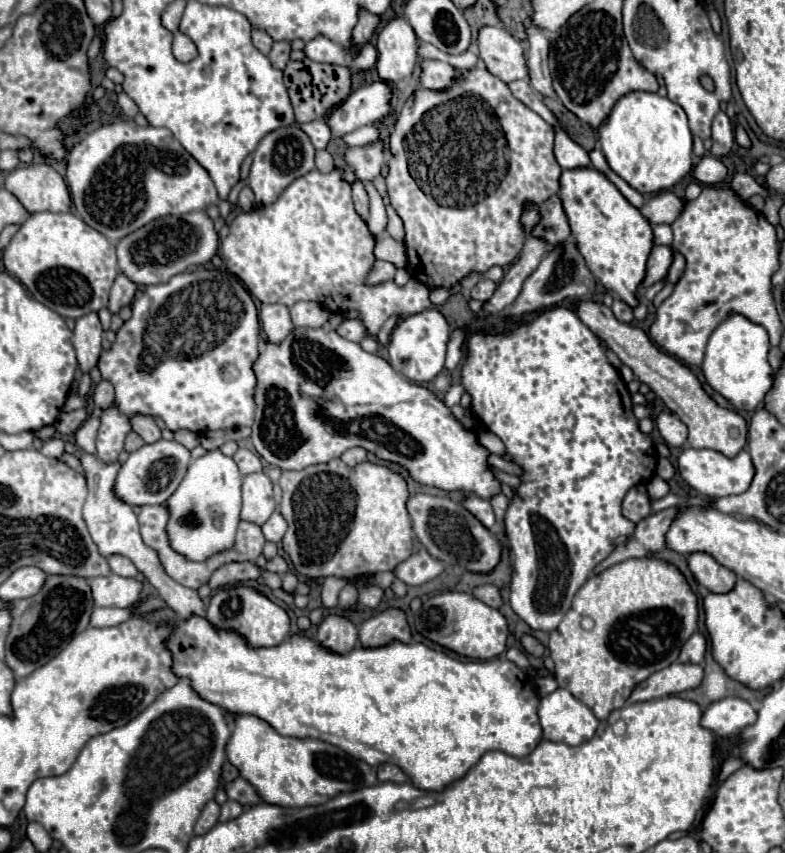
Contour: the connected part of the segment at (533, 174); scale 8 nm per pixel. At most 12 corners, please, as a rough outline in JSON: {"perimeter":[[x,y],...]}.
{"perimeter":[[487,69],[415,91],[387,191],[433,287],[511,265],[553,127]]}

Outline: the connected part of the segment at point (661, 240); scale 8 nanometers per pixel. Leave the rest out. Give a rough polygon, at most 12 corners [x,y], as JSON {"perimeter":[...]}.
{"perimeter":[[669,225],[653,227],[655,245],[671,245],[673,233]]}

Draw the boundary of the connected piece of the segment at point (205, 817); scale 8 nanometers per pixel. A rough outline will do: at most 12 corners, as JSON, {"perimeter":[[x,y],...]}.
{"perimeter":[[209,801],[195,823],[195,835],[207,833],[219,819],[217,801]]}

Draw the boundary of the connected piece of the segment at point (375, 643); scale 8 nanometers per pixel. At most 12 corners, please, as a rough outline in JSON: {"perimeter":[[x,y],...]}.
{"perimeter":[[385,609],[359,627],[363,647],[411,641],[405,613]]}

